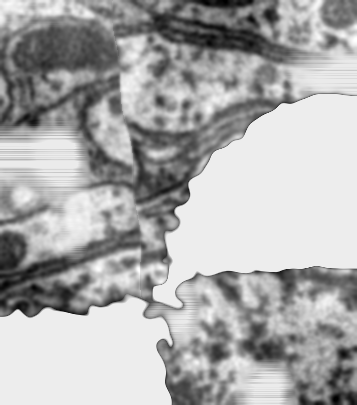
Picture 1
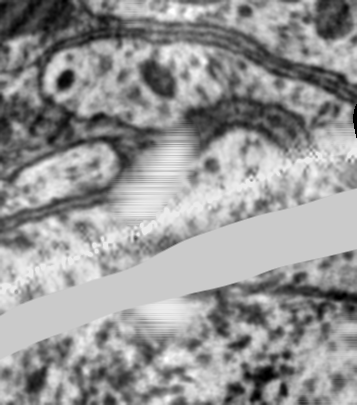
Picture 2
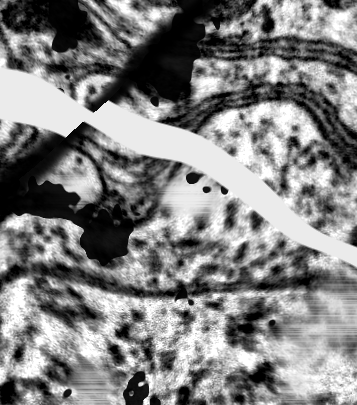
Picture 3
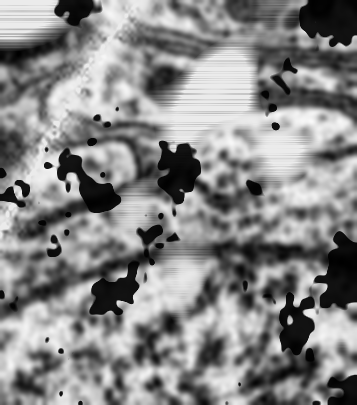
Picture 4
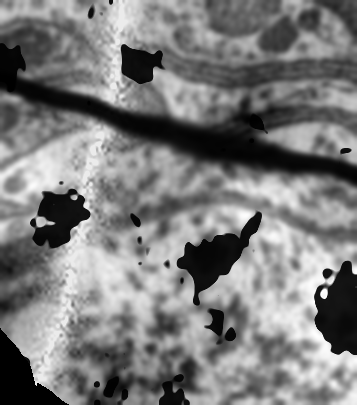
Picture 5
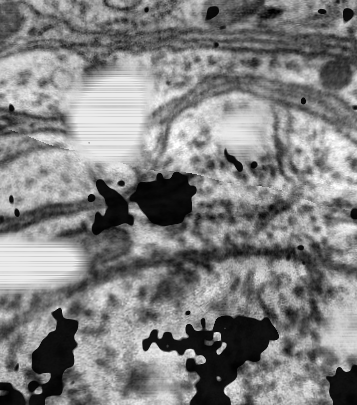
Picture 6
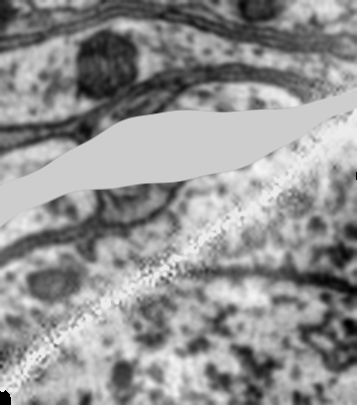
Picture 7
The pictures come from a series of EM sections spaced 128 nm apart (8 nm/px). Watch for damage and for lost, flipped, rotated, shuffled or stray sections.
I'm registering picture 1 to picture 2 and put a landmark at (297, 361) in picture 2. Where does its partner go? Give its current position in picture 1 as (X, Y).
(277, 341)

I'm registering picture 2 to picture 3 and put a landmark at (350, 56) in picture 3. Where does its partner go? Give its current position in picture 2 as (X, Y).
(344, 75)

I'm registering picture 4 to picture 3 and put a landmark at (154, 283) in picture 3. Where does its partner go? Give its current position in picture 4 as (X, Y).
(190, 244)

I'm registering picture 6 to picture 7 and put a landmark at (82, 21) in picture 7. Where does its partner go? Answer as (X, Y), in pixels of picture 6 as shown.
(80, 42)

